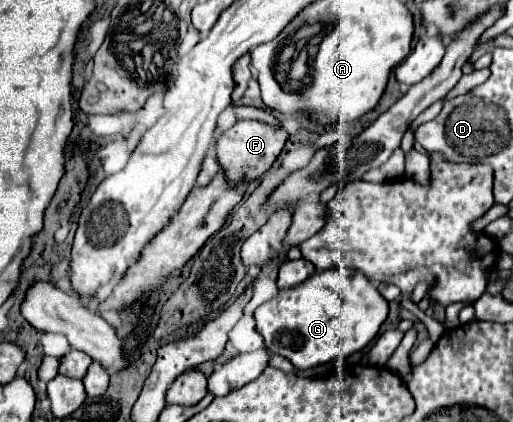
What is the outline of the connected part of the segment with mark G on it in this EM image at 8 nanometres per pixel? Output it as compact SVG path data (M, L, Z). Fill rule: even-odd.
M305 259L285 261L277 277L277 285L283 289L279 299L255 309L257 331L263 335L265 347L289 359L297 369L311 369L365 349L379 333L389 311L389 303L361 273L345 267L313 273L315 267Z

